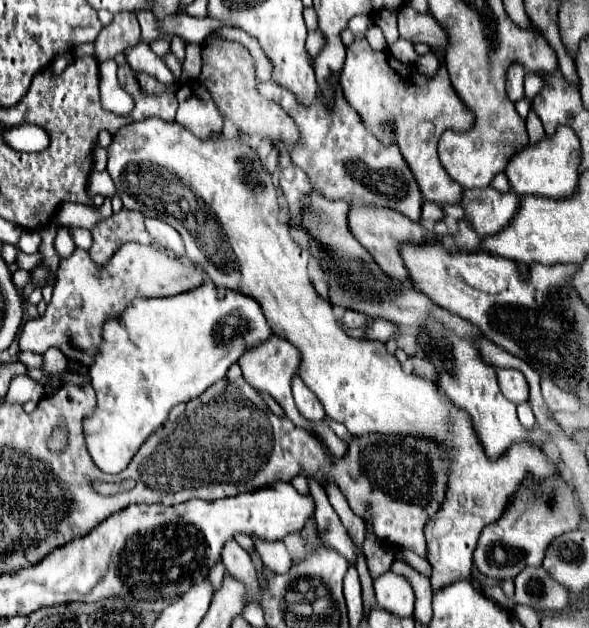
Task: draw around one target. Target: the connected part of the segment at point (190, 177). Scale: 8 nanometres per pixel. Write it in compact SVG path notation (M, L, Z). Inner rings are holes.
M151 117L119 129L119 133L113 135L107 155L107 171L117 187L117 193L121 195L123 207L135 209L145 217L157 217L171 225L181 235L187 257L203 267L215 285L237 289L237 293L255 297L255 301L259 301L271 331L299 349L301 365L297 375L323 403L329 419L343 423L351 435L415 435L431 439L443 447L445 459L449 459L447 491L439 511L427 521L423 529L427 541L427 561L433 569L431 589L437 593L455 581L469 579L471 555L475 551L481 529L503 515L511 497L517 493L525 479L541 483L561 473L559 463L549 459L541 447L531 443L513 443L501 457L491 461L479 443L469 415L457 409L447 397L443 397L433 383L419 375L407 373L395 355L387 351L385 343L351 339L339 329L331 305L319 299L309 281L307 265L311 253L303 251L291 239L291 227L287 223L279 223L279 191L273 185L271 175L265 171L255 151L239 137L217 137L201 141L179 123L165 123L157 117Z

